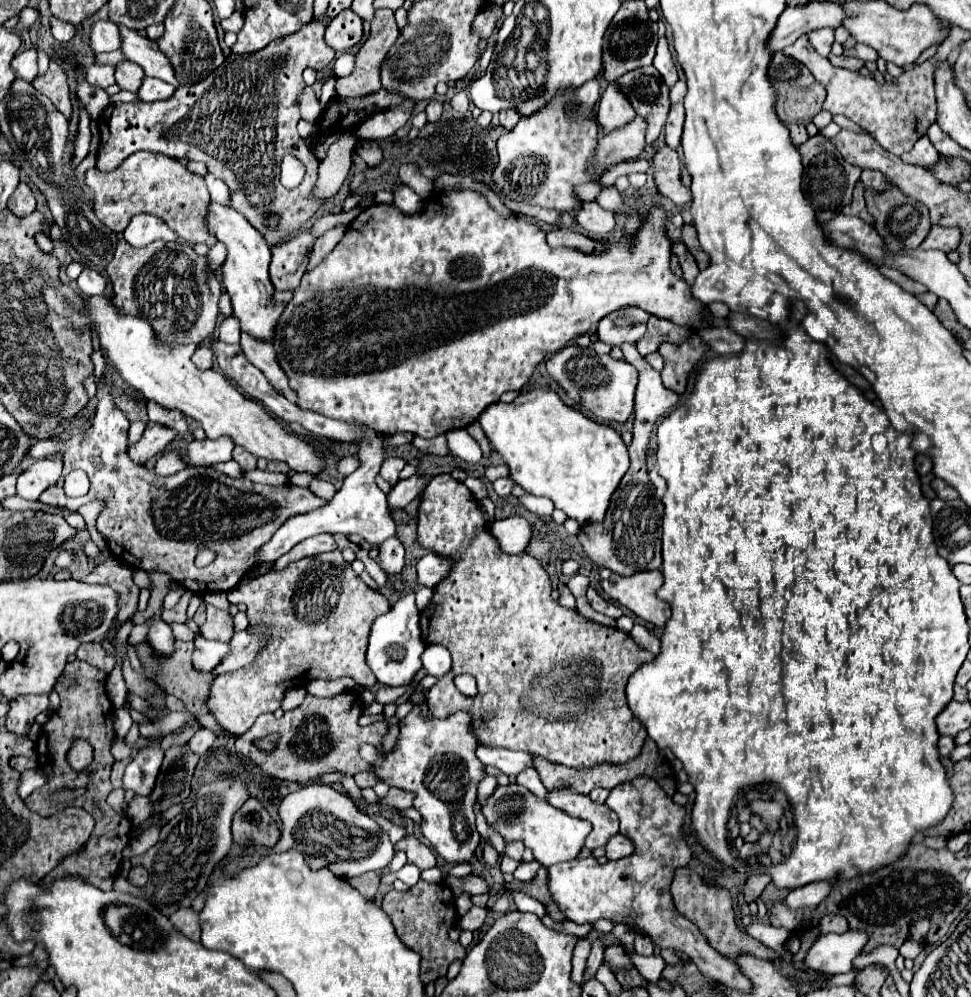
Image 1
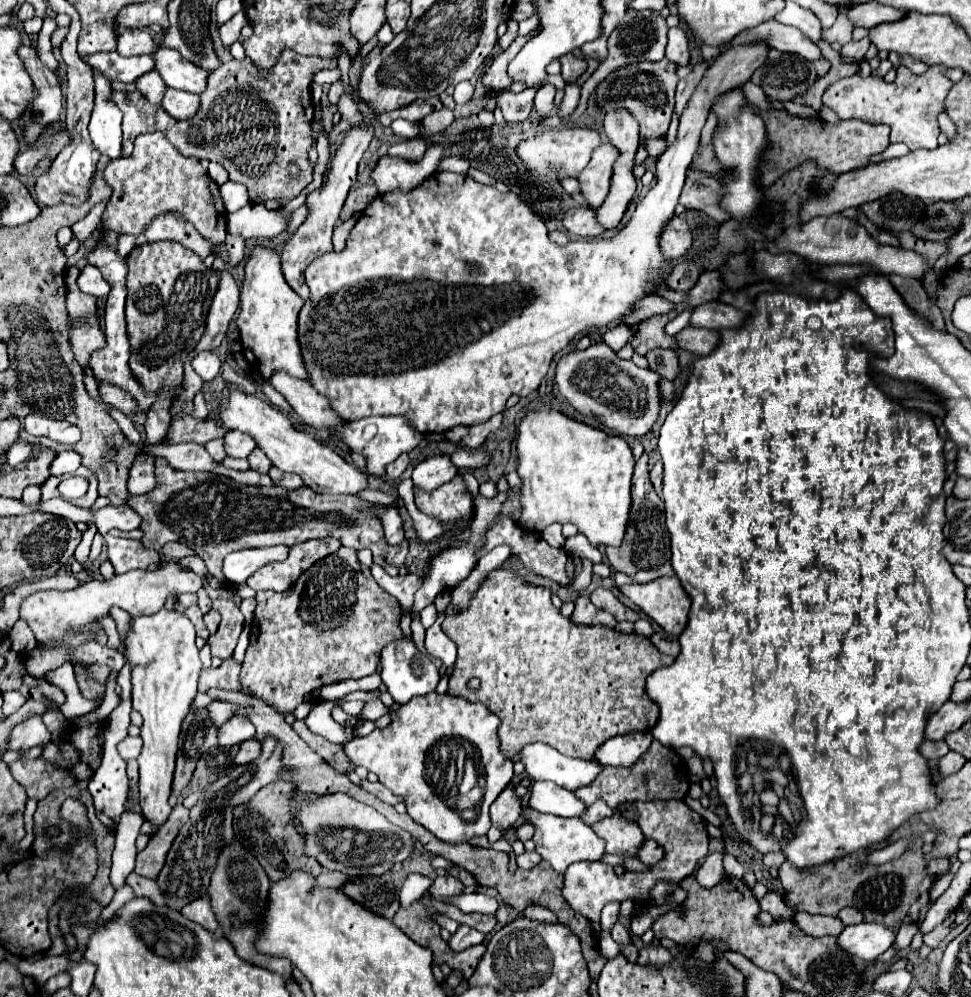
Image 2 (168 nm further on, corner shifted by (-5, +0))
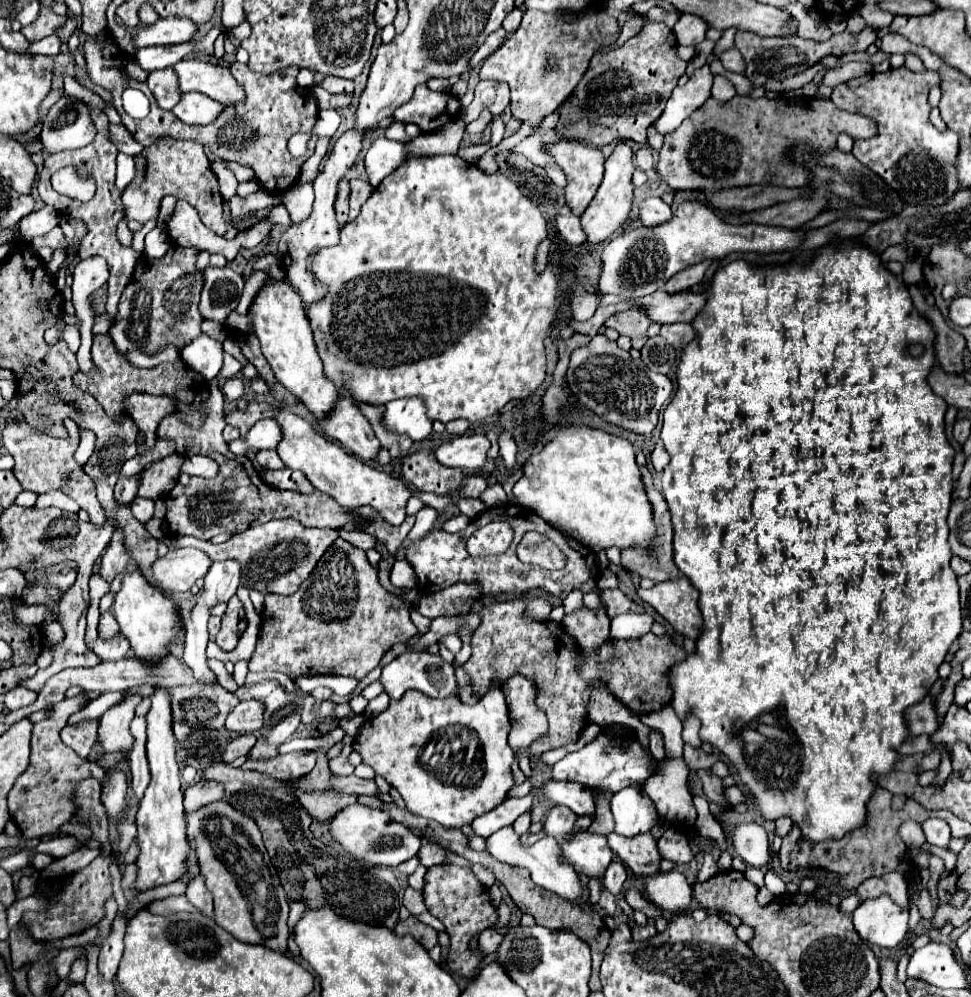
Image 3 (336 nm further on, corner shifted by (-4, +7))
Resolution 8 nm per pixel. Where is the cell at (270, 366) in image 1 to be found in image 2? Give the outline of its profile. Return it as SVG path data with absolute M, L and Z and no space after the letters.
M274 371L268 383L274 385L274 389L286 397L286 401L302 417L304 423L316 429L326 429L342 423L342 419L338 419L338 415L330 409L328 399L314 391L308 381L290 377L290 373L286 371Z

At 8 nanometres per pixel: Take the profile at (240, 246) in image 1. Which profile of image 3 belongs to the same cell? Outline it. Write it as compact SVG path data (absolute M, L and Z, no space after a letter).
M271 280L257 294L253 306L249 308L249 314L253 318L255 336L261 342L261 350L269 360L277 382L293 392L315 416L325 418L329 410L333 410L333 406L337 404L339 390L337 386L333 386L333 382L329 382L329 378L325 378L323 362L317 354L317 344L305 318L301 296L287 282Z

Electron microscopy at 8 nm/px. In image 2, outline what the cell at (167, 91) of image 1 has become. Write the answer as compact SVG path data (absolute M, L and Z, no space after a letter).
M166 87L166 93L162 97L162 107L174 117L174 119L190 119L198 111L198 95L194 93L182 93L180 89Z

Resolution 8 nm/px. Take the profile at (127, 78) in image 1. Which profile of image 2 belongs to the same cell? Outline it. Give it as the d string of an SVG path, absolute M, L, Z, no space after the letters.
M152 71L152 73L146 73L146 75L138 77L138 79L134 81L134 85L136 85L136 89L138 89L138 91L140 91L140 93L150 101L150 103L160 105L166 85L164 85L162 77L160 77L156 71Z

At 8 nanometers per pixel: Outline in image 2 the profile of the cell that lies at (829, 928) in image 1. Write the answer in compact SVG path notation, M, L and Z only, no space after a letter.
M844 907L842 911L840 911L840 921L844 923L844 925L856 925L856 923L862 923L862 913L858 911L858 909L854 909L854 907Z

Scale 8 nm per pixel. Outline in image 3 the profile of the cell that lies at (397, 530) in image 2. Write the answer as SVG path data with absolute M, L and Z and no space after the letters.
M281 410L275 416L275 420L281 424L285 434L281 444L277 446L277 454L287 468L301 470L317 490L321 490L323 494L329 494L345 508L371 506L393 526L399 526L405 520L405 506L407 506L407 500L411 498L411 490L407 488L407 484L363 464L359 458L351 456L341 444L325 440L325 436L317 434L307 420L287 410Z

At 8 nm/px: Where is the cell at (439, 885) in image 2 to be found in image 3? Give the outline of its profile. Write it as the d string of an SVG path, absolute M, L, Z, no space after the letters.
M441 864L441 866L431 866L427 870L423 900L425 900L427 910L445 924L445 930L451 938L449 954L447 954L449 968L455 974L473 980L475 974L481 970L483 954L479 950L473 952L469 942L479 932L497 926L497 908L493 906L489 888L485 888L477 880L477 876L471 872L471 868L457 868L455 864Z

